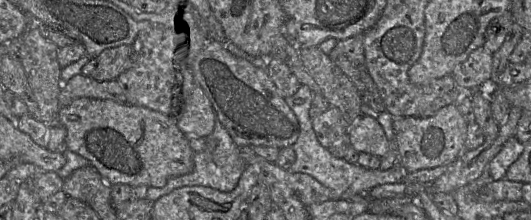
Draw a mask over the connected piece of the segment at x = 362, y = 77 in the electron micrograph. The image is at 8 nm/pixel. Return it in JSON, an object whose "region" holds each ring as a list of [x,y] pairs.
{"region":[[[364,34],[339,40],[328,56],[353,82],[363,104],[370,106],[379,114],[386,111],[386,106],[366,65]]]}

